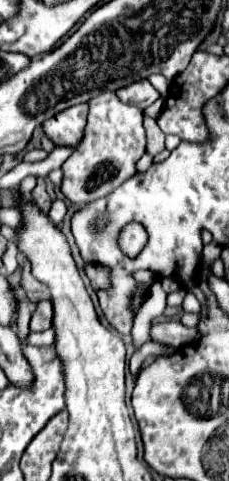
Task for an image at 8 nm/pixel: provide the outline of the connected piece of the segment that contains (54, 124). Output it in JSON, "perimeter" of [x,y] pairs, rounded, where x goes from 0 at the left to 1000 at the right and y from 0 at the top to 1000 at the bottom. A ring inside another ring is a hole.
{"perimeter":[[[319,218],[258,239],[205,247],[188,256],[197,281],[240,297],[275,306],[328,306],[362,285],[362,264],[380,252],[380,218]]]}

